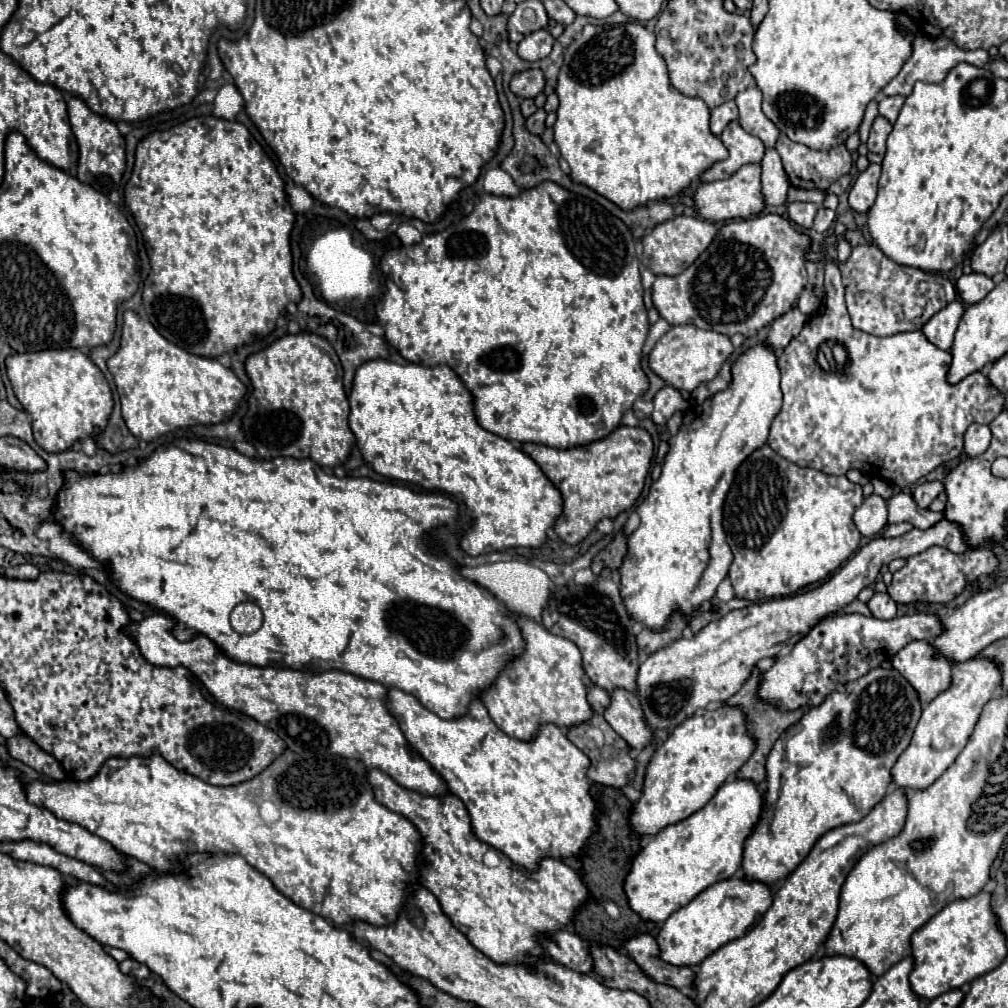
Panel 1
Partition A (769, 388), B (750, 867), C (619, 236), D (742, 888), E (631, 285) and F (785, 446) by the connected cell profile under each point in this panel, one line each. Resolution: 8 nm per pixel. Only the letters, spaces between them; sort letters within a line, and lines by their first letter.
A
B
C E
D
F

